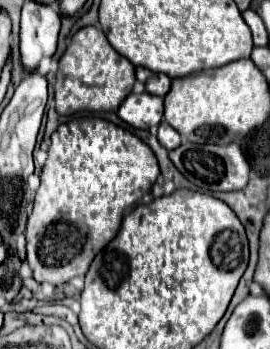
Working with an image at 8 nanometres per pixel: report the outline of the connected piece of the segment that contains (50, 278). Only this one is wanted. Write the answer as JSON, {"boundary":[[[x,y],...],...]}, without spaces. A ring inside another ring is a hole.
{"boundary":[[[76,117],[62,123],[52,135],[26,227],[28,265],[34,279],[62,285],[76,275],[86,275],[96,253],[116,237],[124,209],[140,201],[158,175],[156,155],[128,129],[100,117]]]}

